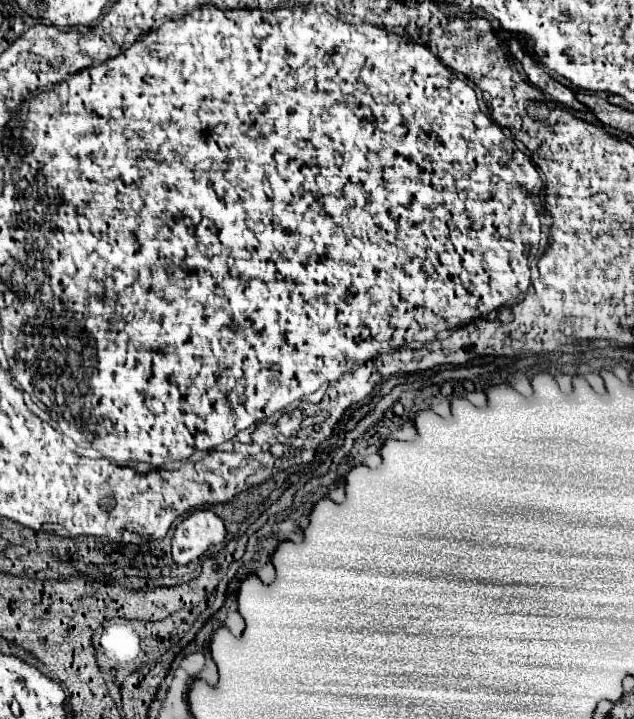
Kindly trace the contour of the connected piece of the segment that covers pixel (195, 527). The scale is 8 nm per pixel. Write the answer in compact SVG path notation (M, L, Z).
M195 510L183 518L173 534L173 560L189 564L197 560L209 546L223 542L223 520L211 510Z

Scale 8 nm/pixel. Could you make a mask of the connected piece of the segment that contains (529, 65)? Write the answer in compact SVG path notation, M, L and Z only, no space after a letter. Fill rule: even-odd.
M523 58L521 64L523 64L523 70L525 70L527 78L529 78L535 86L541 88L541 66L539 66L535 60L531 60L531 58Z

